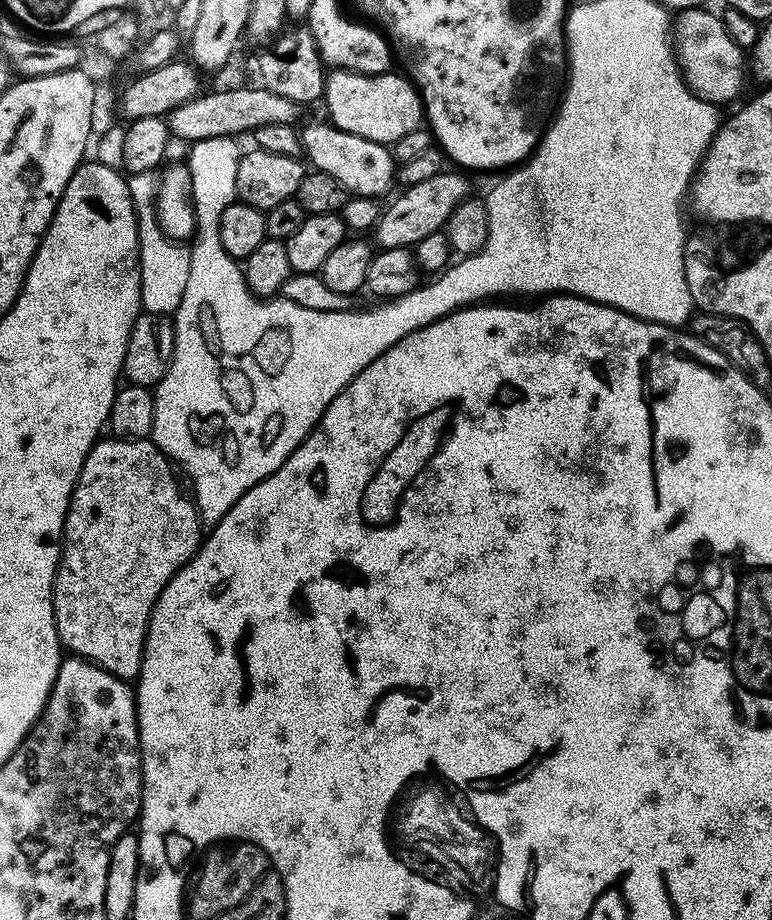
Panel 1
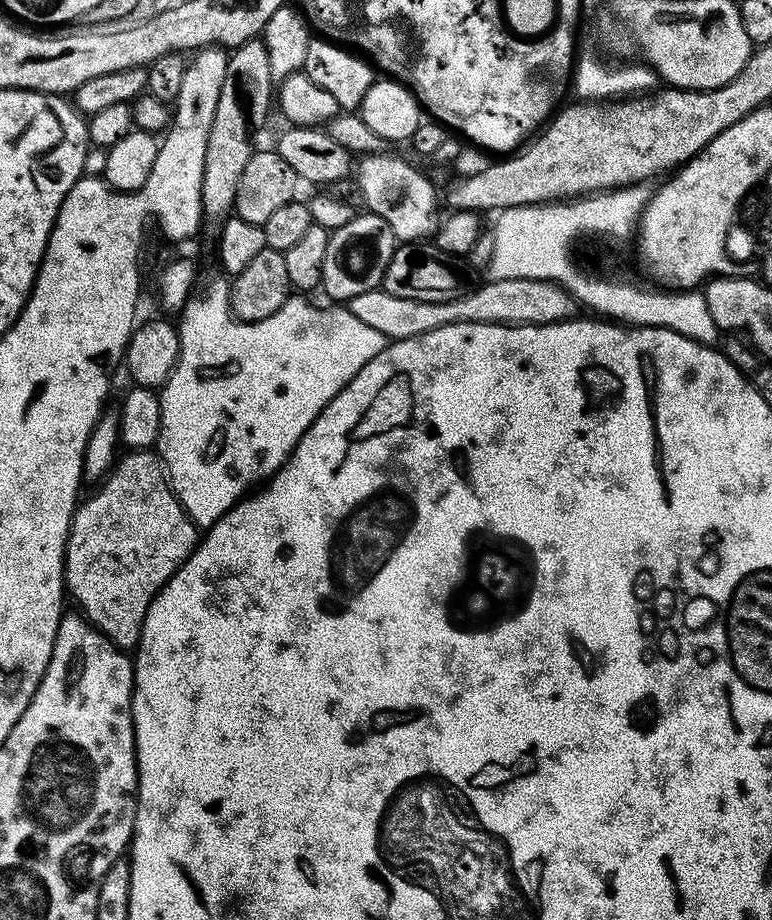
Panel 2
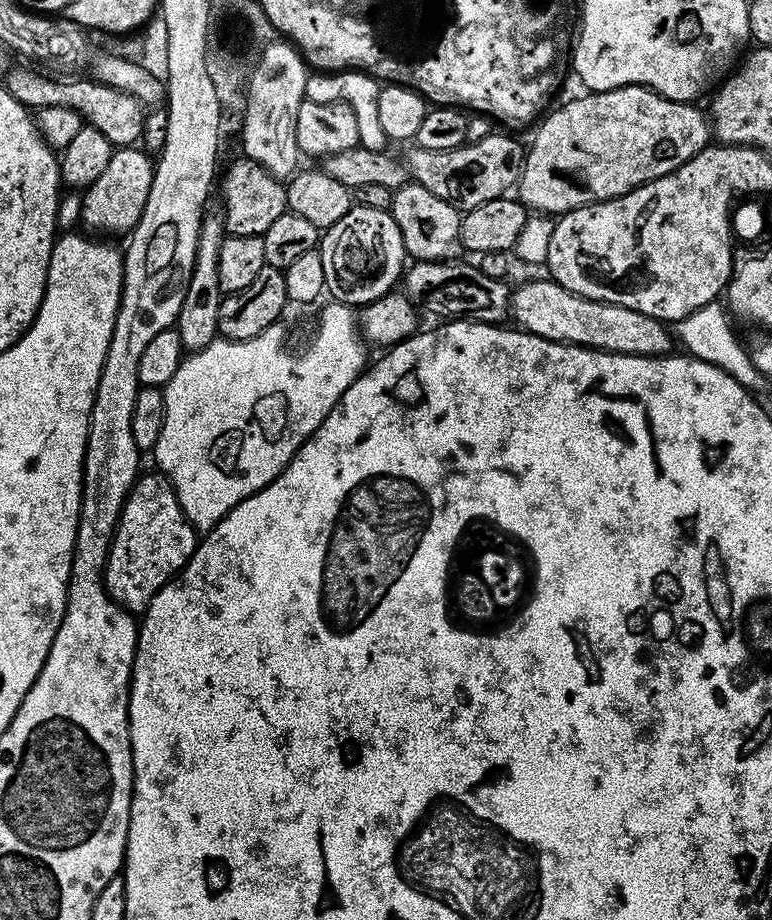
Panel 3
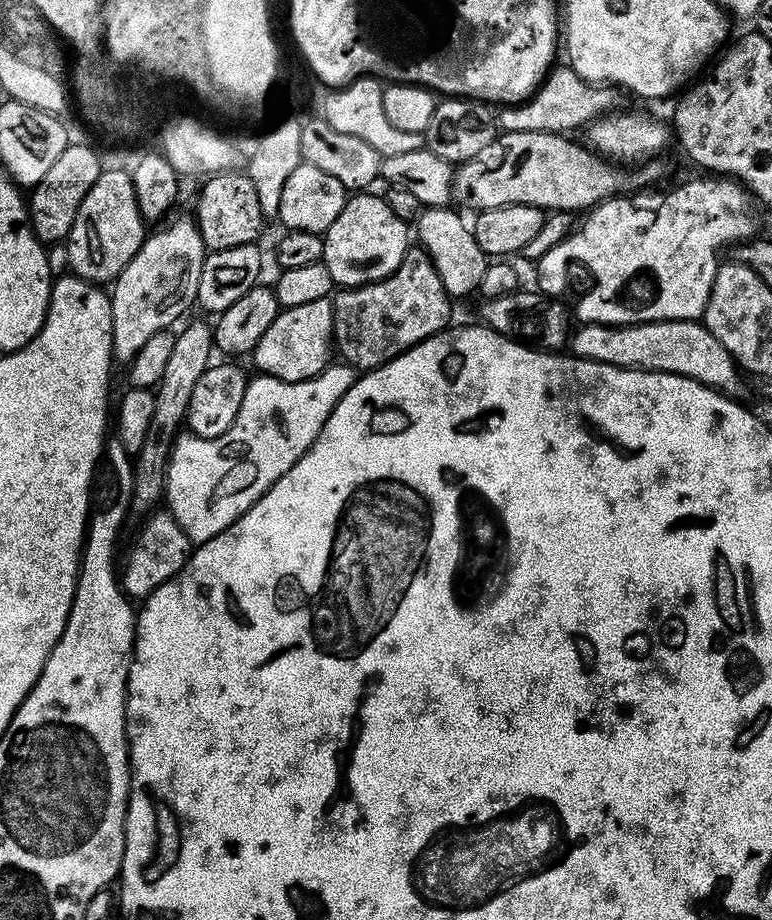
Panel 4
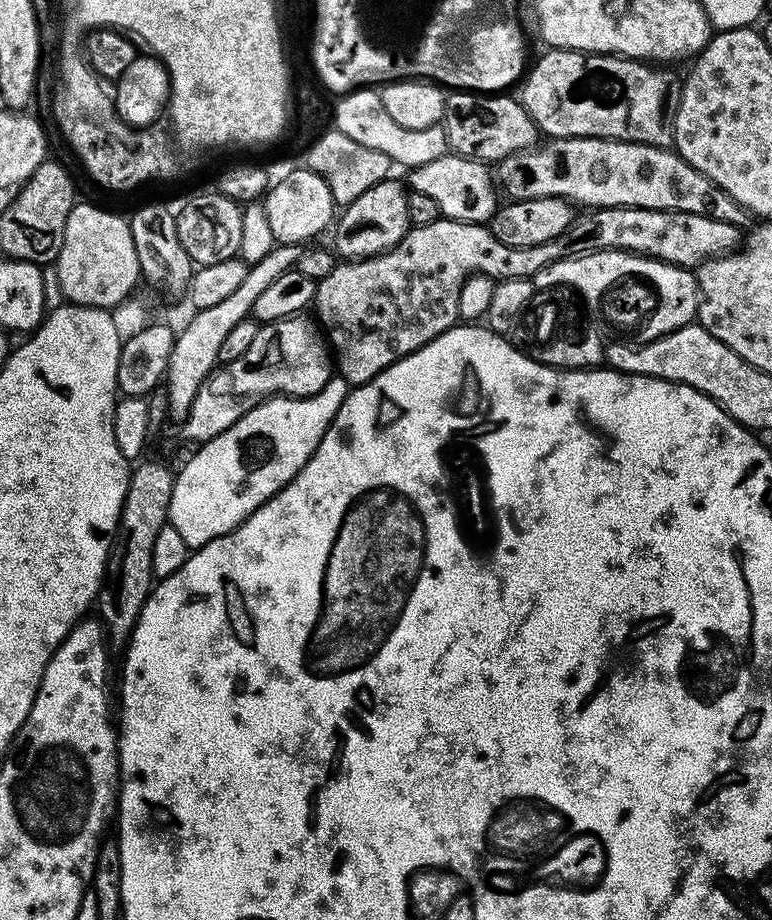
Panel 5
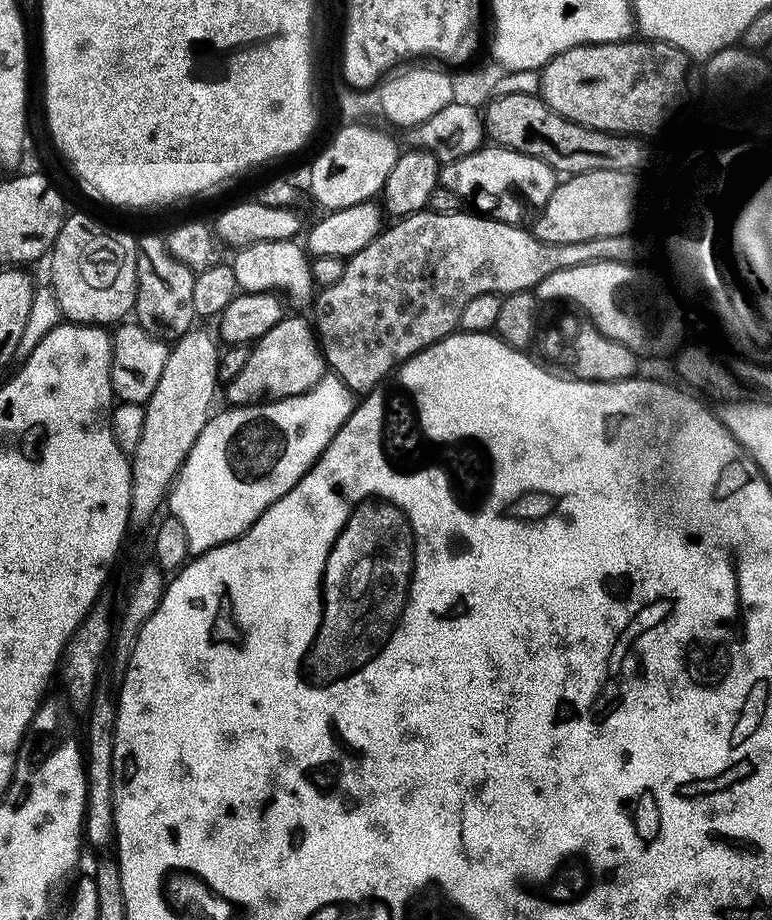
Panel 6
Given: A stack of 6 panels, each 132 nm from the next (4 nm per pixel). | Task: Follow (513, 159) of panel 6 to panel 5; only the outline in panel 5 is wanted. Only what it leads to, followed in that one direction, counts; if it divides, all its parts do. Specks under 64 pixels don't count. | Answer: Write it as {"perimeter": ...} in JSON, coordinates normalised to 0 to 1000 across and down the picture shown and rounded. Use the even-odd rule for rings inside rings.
{"perimeter":[[[582,167],[573,172],[562,172],[562,176],[552,176],[552,180],[541,180],[527,188],[526,200],[532,208],[545,209],[558,215],[570,229],[571,236],[578,239],[604,239],[608,243],[627,243],[636,239],[642,230],[645,218],[642,218],[644,205],[640,203],[640,191],[632,188],[633,179],[624,174],[610,174],[602,170]]]}

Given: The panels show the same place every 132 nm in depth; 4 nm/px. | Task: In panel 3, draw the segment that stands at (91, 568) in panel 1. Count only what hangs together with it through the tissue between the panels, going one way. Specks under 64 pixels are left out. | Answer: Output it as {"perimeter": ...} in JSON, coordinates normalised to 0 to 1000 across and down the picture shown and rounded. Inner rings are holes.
{"perimeter":[[[188,512],[166,535],[135,616],[135,636],[142,650],[172,667],[185,666],[199,646],[228,629],[256,590],[256,579],[241,563],[216,517],[196,512]]]}

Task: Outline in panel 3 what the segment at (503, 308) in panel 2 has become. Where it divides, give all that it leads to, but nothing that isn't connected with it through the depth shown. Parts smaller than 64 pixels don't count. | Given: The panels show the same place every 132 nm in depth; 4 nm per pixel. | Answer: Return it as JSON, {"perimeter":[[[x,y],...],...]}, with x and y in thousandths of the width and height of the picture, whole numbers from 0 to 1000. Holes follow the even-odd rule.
{"perimeter":[[[703,303],[684,304],[680,309],[667,310],[661,343],[665,349],[670,348],[667,351],[677,360],[689,361],[693,365],[701,365],[724,374],[747,374],[755,378],[771,378],[773,383],[794,383],[817,387],[864,387],[872,382],[873,365],[861,349],[848,348],[837,341],[826,341],[826,337],[816,337],[816,333],[801,333],[795,328],[754,324],[754,320],[744,320],[733,315],[733,311],[728,311],[722,304]]]}

